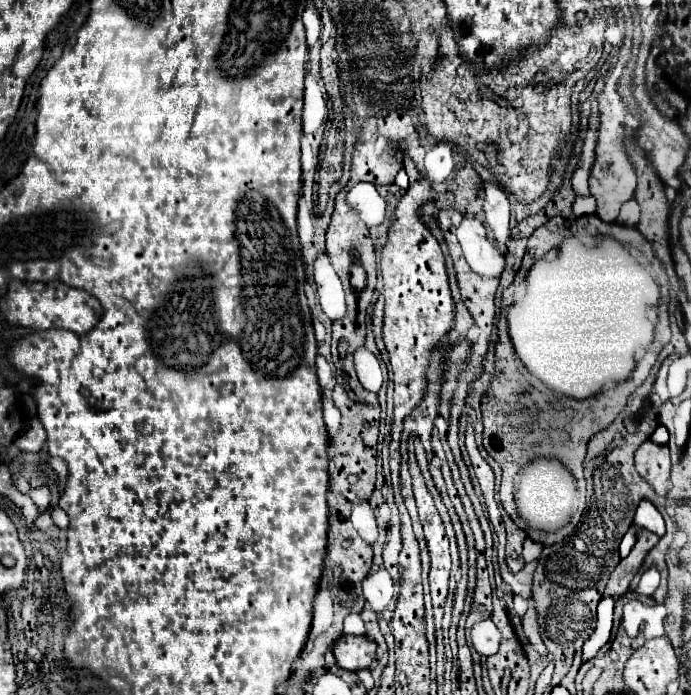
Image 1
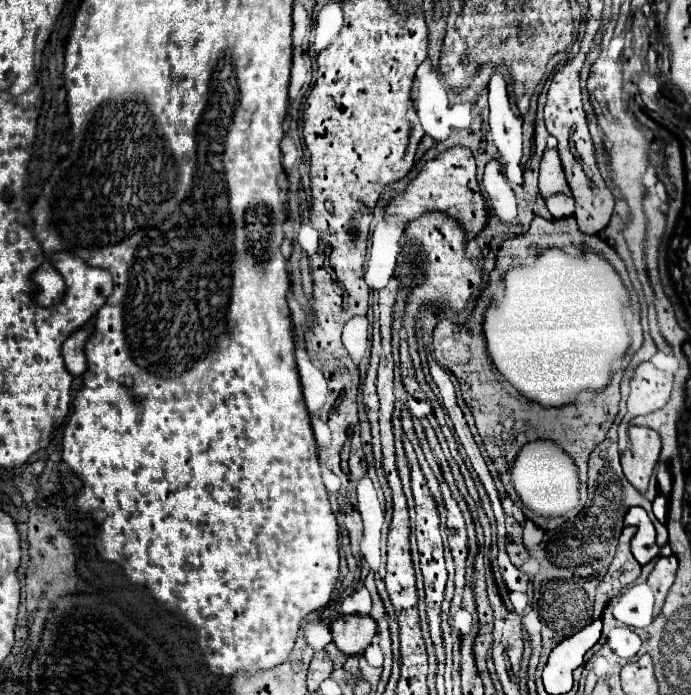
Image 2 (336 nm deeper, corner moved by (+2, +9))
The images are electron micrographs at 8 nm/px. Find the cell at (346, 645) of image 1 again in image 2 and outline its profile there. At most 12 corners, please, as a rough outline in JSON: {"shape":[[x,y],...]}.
{"shape":[[338,616],[334,644],[348,656],[366,650],[376,634],[370,616]]}

